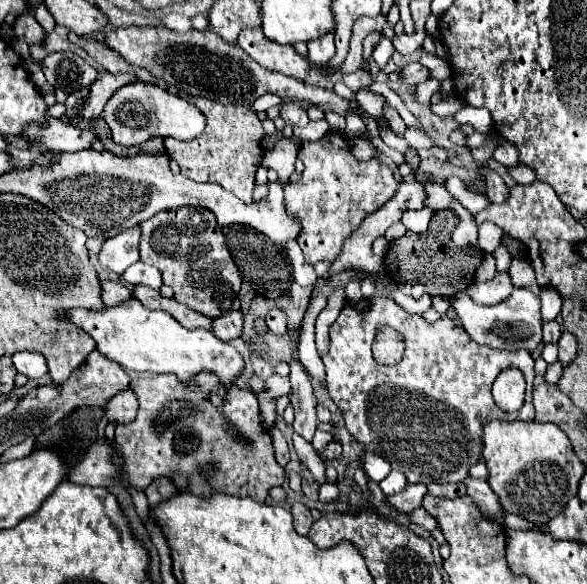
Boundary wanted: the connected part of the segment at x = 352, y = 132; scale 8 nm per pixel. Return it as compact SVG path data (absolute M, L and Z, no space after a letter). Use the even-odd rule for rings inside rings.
M348 109L348 111L346 111L346 135L348 135L350 139L354 139L354 137L358 137L358 133L364 131L364 129L366 129L366 125L362 123L362 119L360 119L352 109Z

